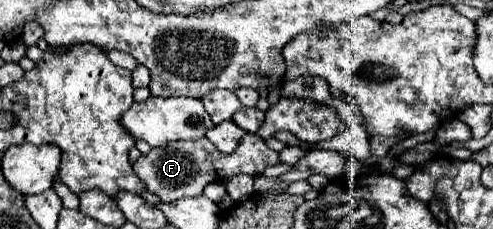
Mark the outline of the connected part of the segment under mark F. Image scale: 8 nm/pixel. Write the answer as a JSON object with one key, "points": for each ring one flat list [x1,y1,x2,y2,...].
{"points":[[246,134,232,154,222,154,208,138,194,142,176,140,166,144,164,148,152,148,146,156,140,156,134,162,134,172,140,176,140,180,146,182,148,190,156,194,162,202,176,202,186,196,200,196,202,190,214,180,224,182,238,174,258,176,264,172,264,168,274,164,280,164,278,152,270,150,258,134]]}

